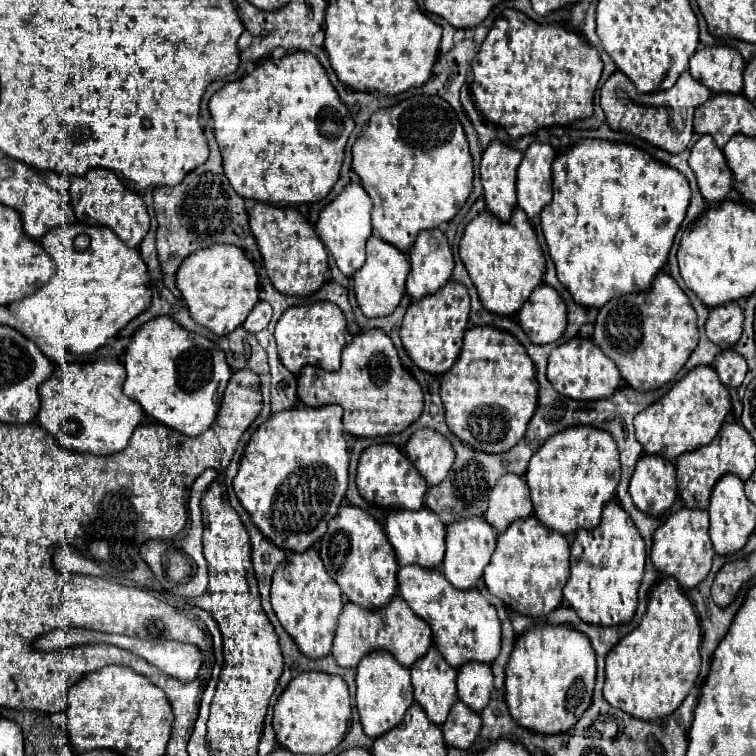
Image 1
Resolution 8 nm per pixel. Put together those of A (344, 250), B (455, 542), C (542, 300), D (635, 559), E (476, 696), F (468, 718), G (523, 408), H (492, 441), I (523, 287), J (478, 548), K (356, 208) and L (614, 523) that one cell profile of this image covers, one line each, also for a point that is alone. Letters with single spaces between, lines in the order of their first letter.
A K
B J
C
D L
E
F
G H
I

